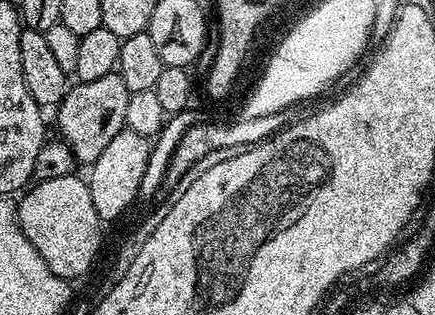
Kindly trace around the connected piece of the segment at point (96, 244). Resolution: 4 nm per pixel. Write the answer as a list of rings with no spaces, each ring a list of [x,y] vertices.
[[[73,174],[33,183],[18,200],[20,229],[30,238],[34,250],[42,254],[46,266],[69,282],[86,275],[100,252],[102,221],[94,210],[87,183],[78,177]]]

